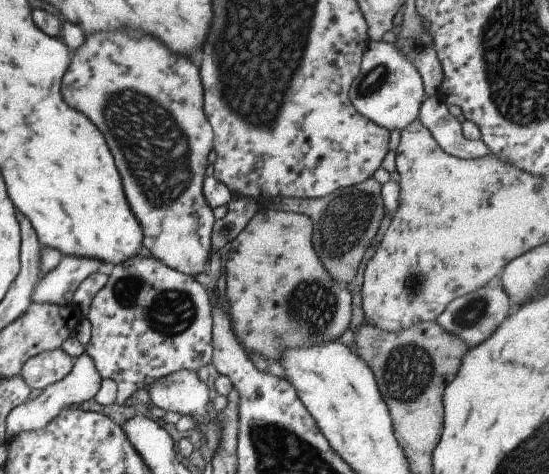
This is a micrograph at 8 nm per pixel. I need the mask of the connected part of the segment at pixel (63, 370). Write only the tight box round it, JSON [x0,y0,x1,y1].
[20,348,74,390]

